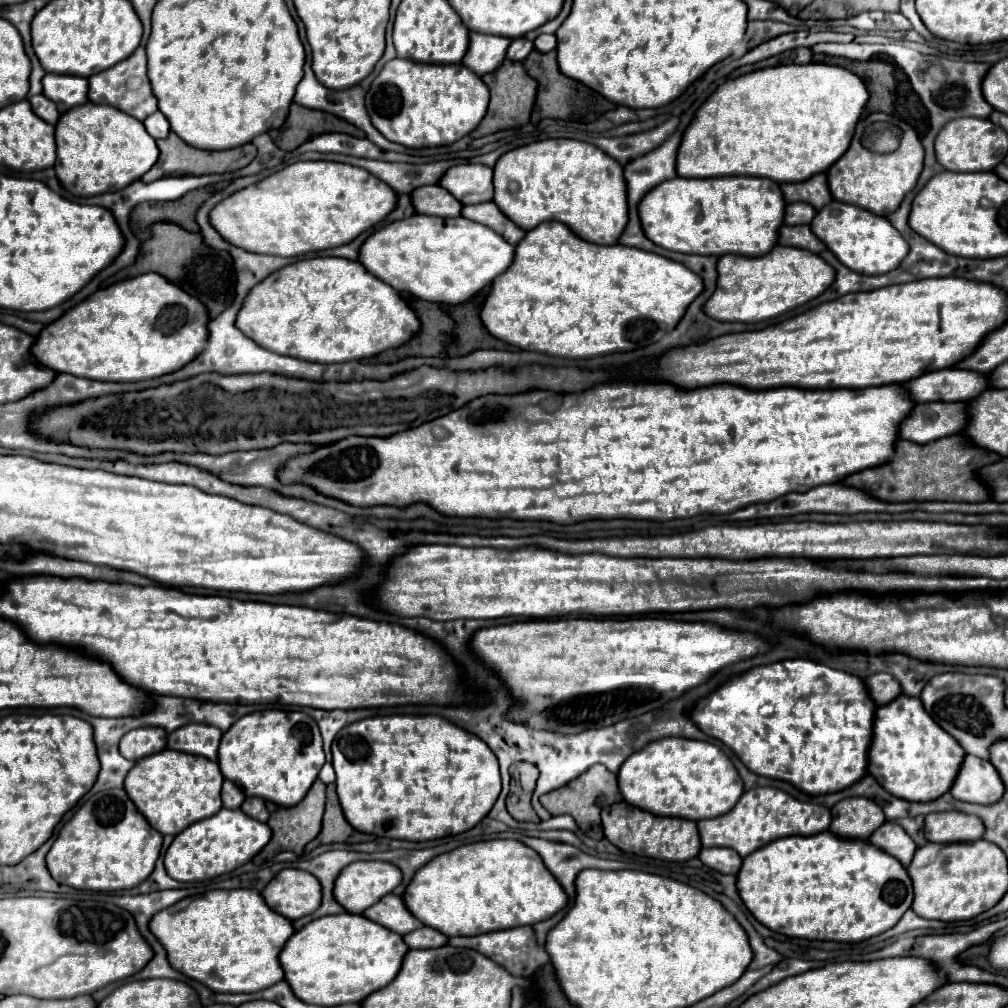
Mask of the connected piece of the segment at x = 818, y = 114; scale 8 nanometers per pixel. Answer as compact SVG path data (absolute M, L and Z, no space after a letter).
M788 64L756 70L716 88L716 92L696 110L692 122L684 130L678 146L676 174L682 178L714 178L714 176L760 176L774 182L796 182L824 172L846 150L864 106L868 90L864 82L840 68L828 64Z

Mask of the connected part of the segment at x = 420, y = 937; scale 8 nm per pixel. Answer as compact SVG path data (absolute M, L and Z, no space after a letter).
M422 926L422 928L416 928L414 932L406 934L404 942L408 944L408 948L440 948L448 942L448 938L444 938L442 932L436 932L434 928Z

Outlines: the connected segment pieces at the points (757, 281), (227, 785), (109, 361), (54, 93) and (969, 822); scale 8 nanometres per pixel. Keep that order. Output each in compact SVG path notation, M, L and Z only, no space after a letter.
M776 244L768 254L758 258L724 254L716 264L718 282L714 294L704 304L704 314L720 322L746 322L756 324L768 318L776 318L788 310L794 310L808 300L820 296L828 284L832 284L834 270L820 256L804 252L802 248L788 248Z
M224 780L224 786L222 786L224 808L240 808L244 798L246 798L246 794L236 784L232 784L230 780Z
M140 274L136 278L128 278L108 288L96 290L80 304L68 308L58 320L50 322L40 330L36 342L32 344L32 354L36 354L36 360L40 364L52 368L54 372L68 372L72 376L82 376L90 380L104 380L104 382L150 380L188 364L188 360L192 360L192 356L200 352L204 340L208 338L206 324L208 312L198 298L170 284L160 274Z
M46 74L42 78L44 86L44 96L56 102L60 112L80 106L88 102L88 80L80 76L56 76L56 74Z
M938 812L924 818L924 836L928 842L974 842L984 834L984 824L976 816L962 812Z

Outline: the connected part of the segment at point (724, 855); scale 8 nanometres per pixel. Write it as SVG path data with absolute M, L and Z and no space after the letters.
M704 848L698 858L702 864L722 874L738 874L742 866L742 858L738 852L732 852L732 848Z

